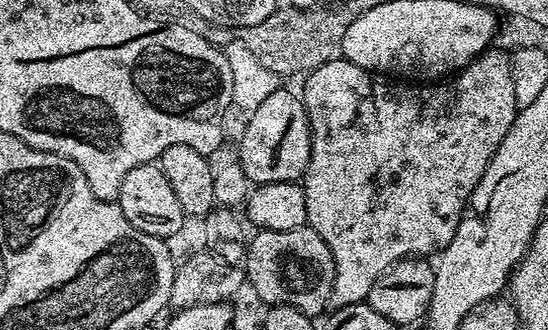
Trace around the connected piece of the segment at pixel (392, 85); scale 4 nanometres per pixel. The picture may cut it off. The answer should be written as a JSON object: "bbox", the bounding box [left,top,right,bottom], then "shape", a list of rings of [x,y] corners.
{"bbox":[302,51,518,309],"shape":[[[486,51],[447,82],[432,83],[393,82],[383,75],[368,72],[362,66],[354,66],[346,59],[335,58],[307,73],[302,81],[302,99],[310,126],[310,162],[302,177],[302,187],[306,194],[307,227],[315,230],[322,242],[330,246],[330,254],[334,258],[334,286],[330,290],[329,305],[338,309],[351,304],[363,304],[387,268],[392,268],[405,258],[424,258],[429,255],[427,252],[439,253],[450,242],[450,238],[454,238],[458,222],[464,217],[464,209],[472,199],[472,192],[478,186],[482,174],[486,174],[490,158],[498,150],[502,138],[506,138],[506,130],[510,130],[518,111],[510,56],[507,51]]]}

